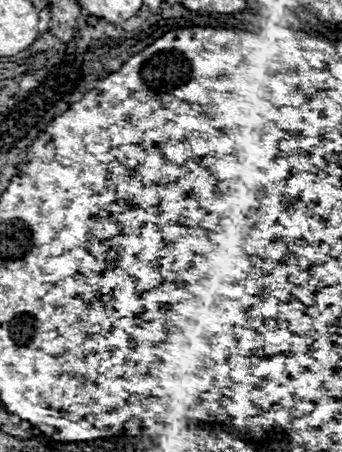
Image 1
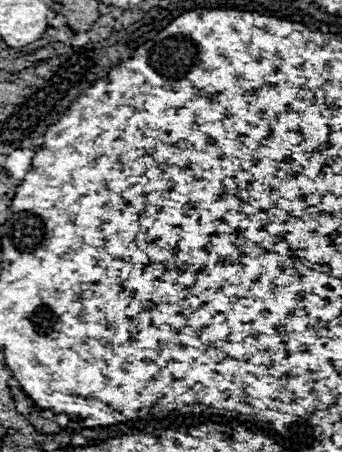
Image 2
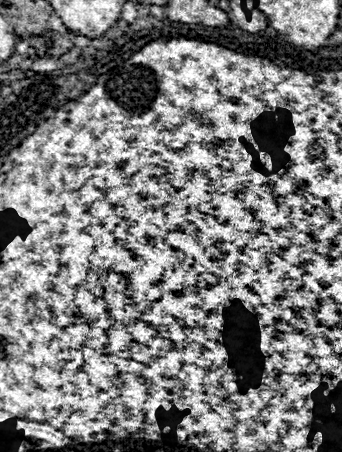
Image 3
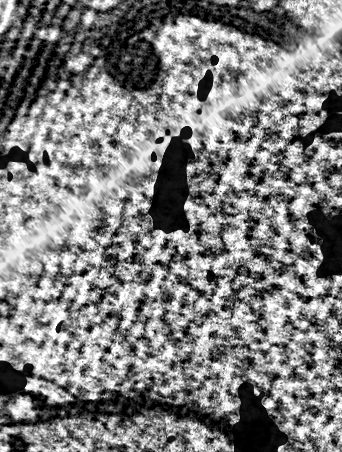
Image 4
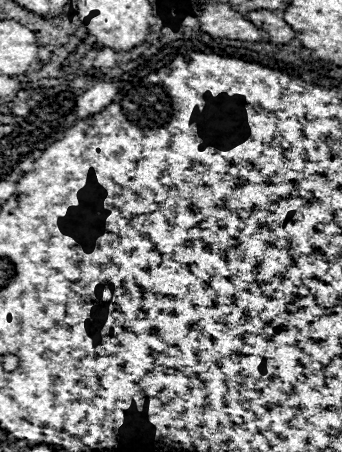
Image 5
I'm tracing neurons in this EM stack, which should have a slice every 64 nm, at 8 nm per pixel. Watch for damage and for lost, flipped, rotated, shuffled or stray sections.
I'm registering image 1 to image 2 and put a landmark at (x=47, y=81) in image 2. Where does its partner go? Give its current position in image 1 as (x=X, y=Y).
(x=35, y=93)

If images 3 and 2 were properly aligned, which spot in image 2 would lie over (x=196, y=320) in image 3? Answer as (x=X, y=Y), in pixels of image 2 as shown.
(x=241, y=290)

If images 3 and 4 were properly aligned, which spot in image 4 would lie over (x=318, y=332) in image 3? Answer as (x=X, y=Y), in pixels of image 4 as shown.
(x=325, y=301)

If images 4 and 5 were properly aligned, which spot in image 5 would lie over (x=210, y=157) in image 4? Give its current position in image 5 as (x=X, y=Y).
(x=216, y=203)

